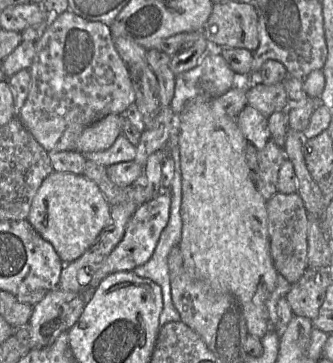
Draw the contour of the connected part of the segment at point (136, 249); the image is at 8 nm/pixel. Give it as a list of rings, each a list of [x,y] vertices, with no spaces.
[[[162,190],[151,200],[139,205],[126,225],[122,240],[106,257],[106,259],[100,263],[100,267],[93,273],[88,284],[82,286],[81,290],[75,293],[81,296],[87,303],[104,277],[117,271],[131,271],[135,267],[146,263],[152,256],[160,234],[168,223],[170,205],[171,194],[169,190]]]

